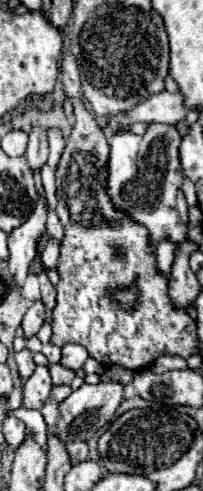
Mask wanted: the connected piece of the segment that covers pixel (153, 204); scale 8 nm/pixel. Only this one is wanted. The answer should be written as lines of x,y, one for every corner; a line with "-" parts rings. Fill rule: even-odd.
149,123
145,135
135,133
119,133
111,137
111,155
109,155
109,197
117,207
121,207
131,219
137,219
141,225
149,229
149,239
155,245
163,237
173,243
181,243
187,237
187,201
181,191
183,171
179,161
179,145
181,133
175,125
165,123

